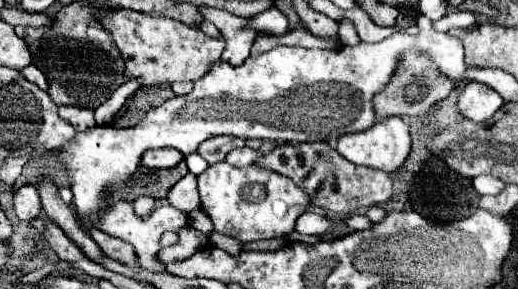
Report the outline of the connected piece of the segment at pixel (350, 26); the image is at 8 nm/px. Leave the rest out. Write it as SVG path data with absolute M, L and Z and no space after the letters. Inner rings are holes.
M340 19L338 25L338 36L339 40L342 41L342 45L358 45L360 43L356 25L350 19Z

